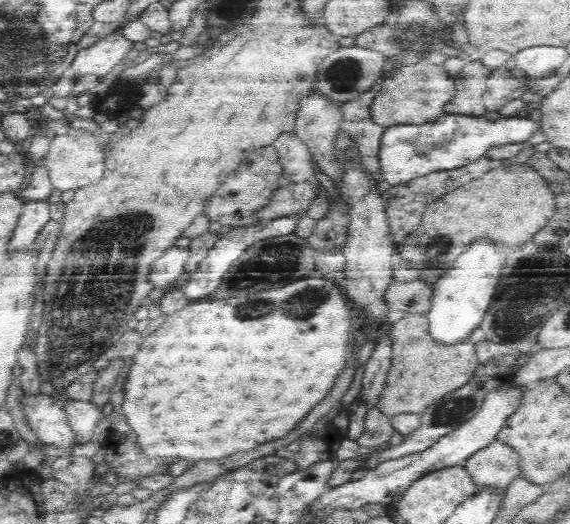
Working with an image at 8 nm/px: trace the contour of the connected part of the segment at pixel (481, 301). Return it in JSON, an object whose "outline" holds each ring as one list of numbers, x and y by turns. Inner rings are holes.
{"outline":[[489,237,471,239,447,271,434,281,431,307,426,312,431,335,440,343,457,343,483,321,483,316,495,295,495,289,505,267,505,255,501,243]]}

